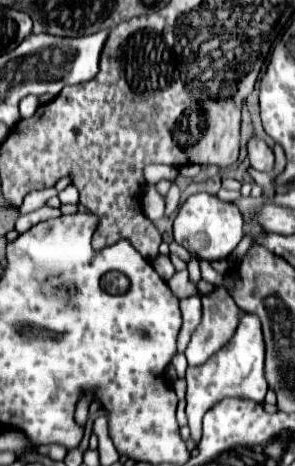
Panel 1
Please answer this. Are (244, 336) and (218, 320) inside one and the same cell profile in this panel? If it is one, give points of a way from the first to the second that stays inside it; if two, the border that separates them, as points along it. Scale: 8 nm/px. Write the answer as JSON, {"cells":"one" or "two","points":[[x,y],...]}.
{"cells":"two","points":[[188,366],[196,367],[197,365],[205,364],[217,351],[220,351],[221,347],[224,347],[227,341],[235,334],[241,313]]}

